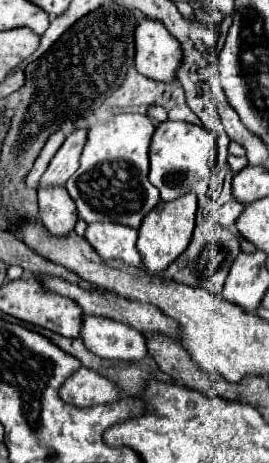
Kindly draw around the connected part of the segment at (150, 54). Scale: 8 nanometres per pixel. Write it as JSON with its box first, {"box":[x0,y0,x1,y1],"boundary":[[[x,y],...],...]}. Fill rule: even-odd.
{"box":[135,18,181,82],"boundary":[[[141,18],[135,28],[135,44],[135,68],[139,74],[159,82],[175,78],[181,66],[181,48],[159,20]]]}

